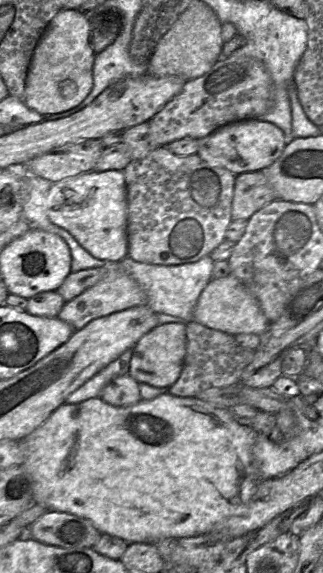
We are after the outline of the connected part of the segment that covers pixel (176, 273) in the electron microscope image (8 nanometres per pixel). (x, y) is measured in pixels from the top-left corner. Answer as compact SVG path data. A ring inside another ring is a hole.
M128 255L118 263L145 291L148 304L154 312L180 317L187 322L193 321L193 312L200 294L213 279L214 261L210 255L195 262L179 265L143 263L135 261Z

